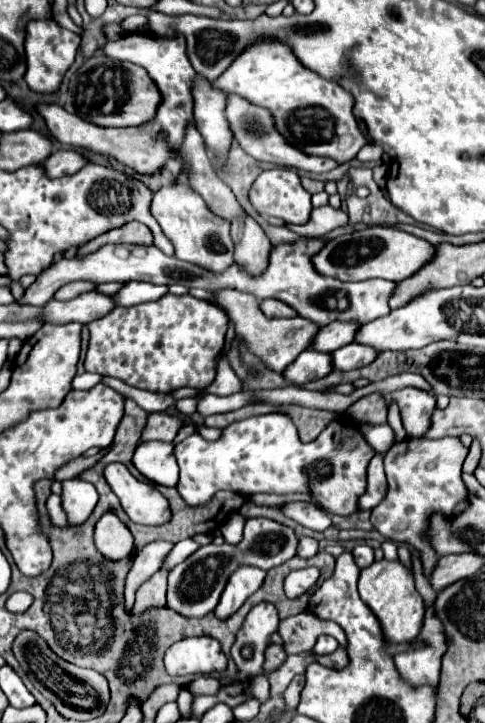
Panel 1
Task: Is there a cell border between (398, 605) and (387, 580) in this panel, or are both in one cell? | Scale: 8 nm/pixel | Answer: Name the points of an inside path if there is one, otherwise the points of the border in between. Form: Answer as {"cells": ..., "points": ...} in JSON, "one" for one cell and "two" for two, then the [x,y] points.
{"cells":"one","points":[[398,590]]}

